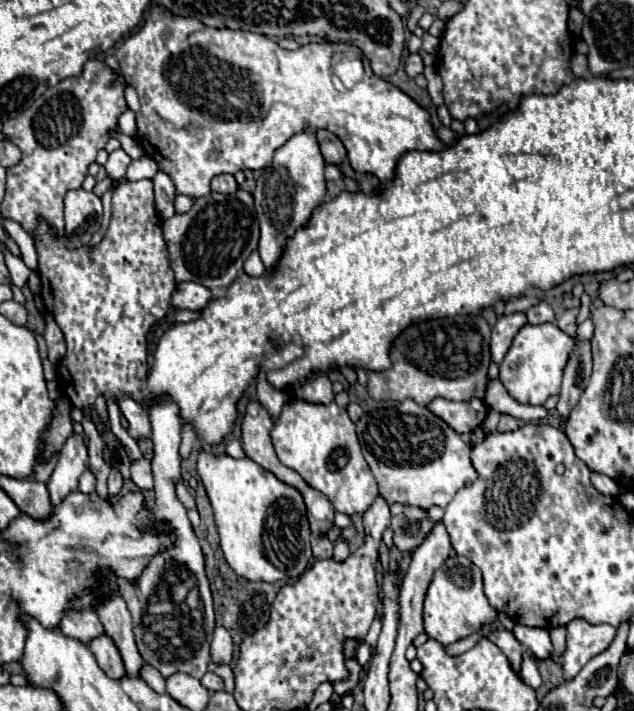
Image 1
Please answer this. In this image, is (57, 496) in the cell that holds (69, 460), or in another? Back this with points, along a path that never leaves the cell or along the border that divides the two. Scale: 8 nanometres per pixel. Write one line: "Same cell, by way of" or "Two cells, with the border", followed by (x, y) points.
Same cell, by way of (60, 479)

